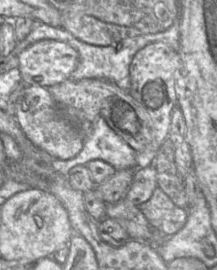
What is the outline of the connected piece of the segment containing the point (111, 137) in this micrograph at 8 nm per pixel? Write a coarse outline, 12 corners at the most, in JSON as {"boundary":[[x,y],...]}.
{"boundary":[[102,117],[79,154],[49,166],[66,176],[95,159],[134,169],[136,153]]}

